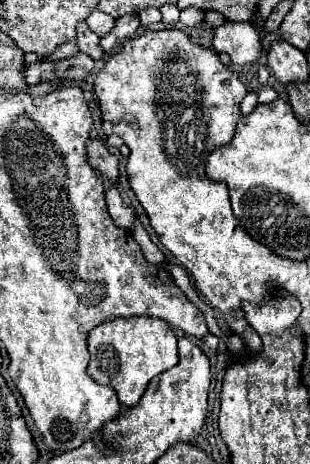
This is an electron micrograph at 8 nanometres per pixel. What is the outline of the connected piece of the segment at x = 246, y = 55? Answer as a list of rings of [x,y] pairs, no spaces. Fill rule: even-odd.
[[[225,21],[225,25],[213,29],[213,49],[229,53],[235,65],[251,65],[261,55],[259,31],[251,23]]]

